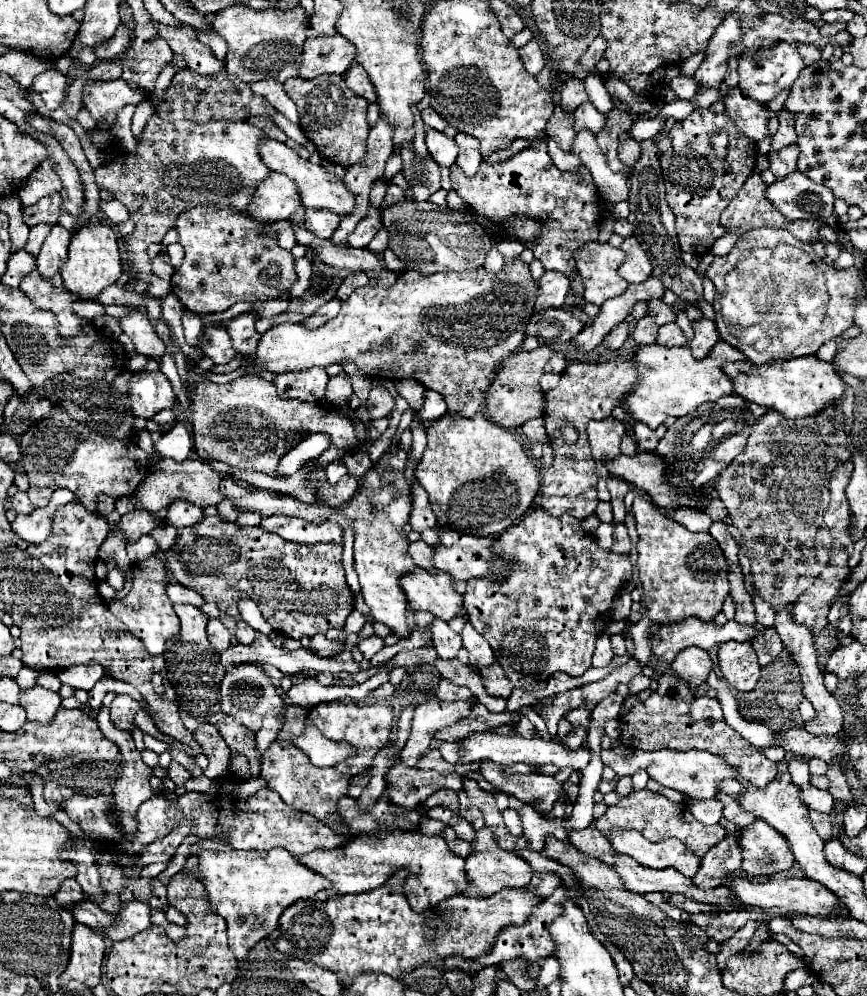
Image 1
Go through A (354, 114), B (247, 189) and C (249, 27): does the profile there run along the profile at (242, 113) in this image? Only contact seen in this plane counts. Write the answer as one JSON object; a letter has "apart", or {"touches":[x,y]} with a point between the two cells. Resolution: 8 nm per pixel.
{"A":"apart","B":{"touches":[185,120]},"C":{"touches":[236,76]}}

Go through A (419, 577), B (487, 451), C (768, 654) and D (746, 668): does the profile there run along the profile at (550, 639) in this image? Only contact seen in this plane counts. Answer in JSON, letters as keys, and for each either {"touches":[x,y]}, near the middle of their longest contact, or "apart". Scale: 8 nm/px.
{"A":{"touches":[465,606]},"B":{"touches":[510,526]},"C":"apart","D":"apart"}

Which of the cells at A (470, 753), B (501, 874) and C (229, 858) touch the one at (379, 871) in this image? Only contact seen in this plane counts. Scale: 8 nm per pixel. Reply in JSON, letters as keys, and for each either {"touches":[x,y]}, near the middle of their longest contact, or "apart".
{"A":"apart","B":{"touches":[466,876]},"C":{"touches":[318,873]}}

